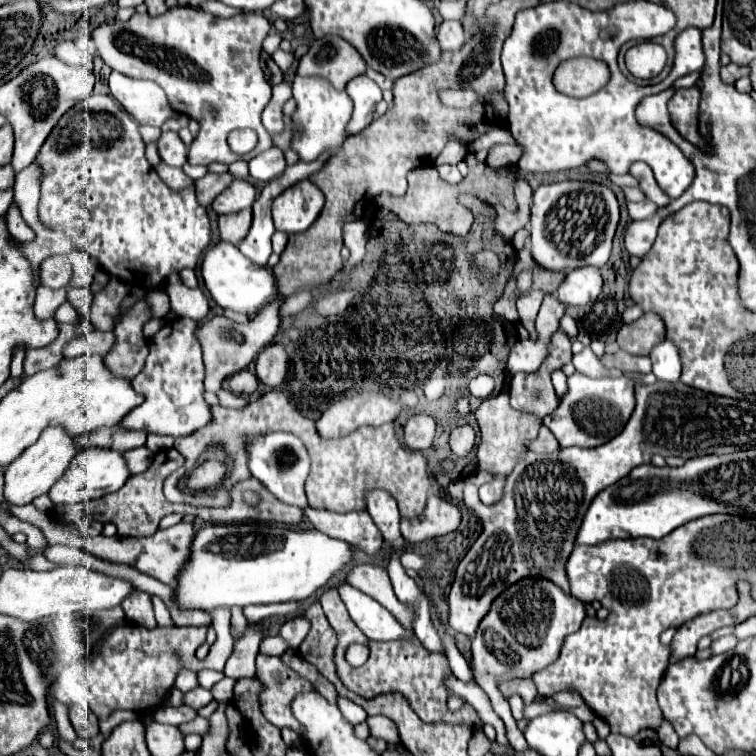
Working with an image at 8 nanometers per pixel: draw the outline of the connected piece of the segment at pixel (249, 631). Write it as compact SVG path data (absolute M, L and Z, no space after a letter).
M248 623L246 631L240 637L234 637L234 651L224 667L224 675L236 681L244 677L254 677L254 659L264 637L266 635L262 631L262 625Z

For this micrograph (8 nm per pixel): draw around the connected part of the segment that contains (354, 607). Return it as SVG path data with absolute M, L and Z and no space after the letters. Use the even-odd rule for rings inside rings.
M346 585L338 589L352 621L372 641L412 641L416 635L400 625L396 617L366 593Z

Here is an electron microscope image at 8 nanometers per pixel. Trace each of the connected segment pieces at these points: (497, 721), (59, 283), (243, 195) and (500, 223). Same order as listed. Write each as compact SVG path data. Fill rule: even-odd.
M450 671L450 675L446 677L446 687L448 687L448 691L450 691L450 693L460 695L460 697L464 697L470 705L474 705L474 709L478 711L480 719L482 719L484 723L490 723L490 725L496 729L496 733L498 733L498 737L496 737L496 739L498 739L500 743L508 745L502 719L492 711L490 701L488 701L488 695L486 695L486 693L484 693L476 683L464 683L464 681L458 681L458 679L456 679L456 675Z
M54 255L42 261L42 285L52 289L62 289L72 279L70 261L64 255Z
M236 179L224 193L220 193L214 203L212 209L218 215L232 215L236 211L244 211L250 209L256 201L256 187L248 181Z
M496 203L494 209L496 209L496 213L498 213L494 227L496 227L496 231L498 231L502 237L506 237L506 239L512 239L514 233L516 233L518 229L524 229L526 223L528 223L528 219L530 219L530 217L528 217L528 211L524 211L522 207L520 207L516 213L512 213L512 211L504 209L504 205Z

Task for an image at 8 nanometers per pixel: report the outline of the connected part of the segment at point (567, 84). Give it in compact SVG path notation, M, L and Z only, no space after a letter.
M576 57L564 61L554 73L554 85L568 97L588 97L600 91L610 79L608 67L590 57Z

